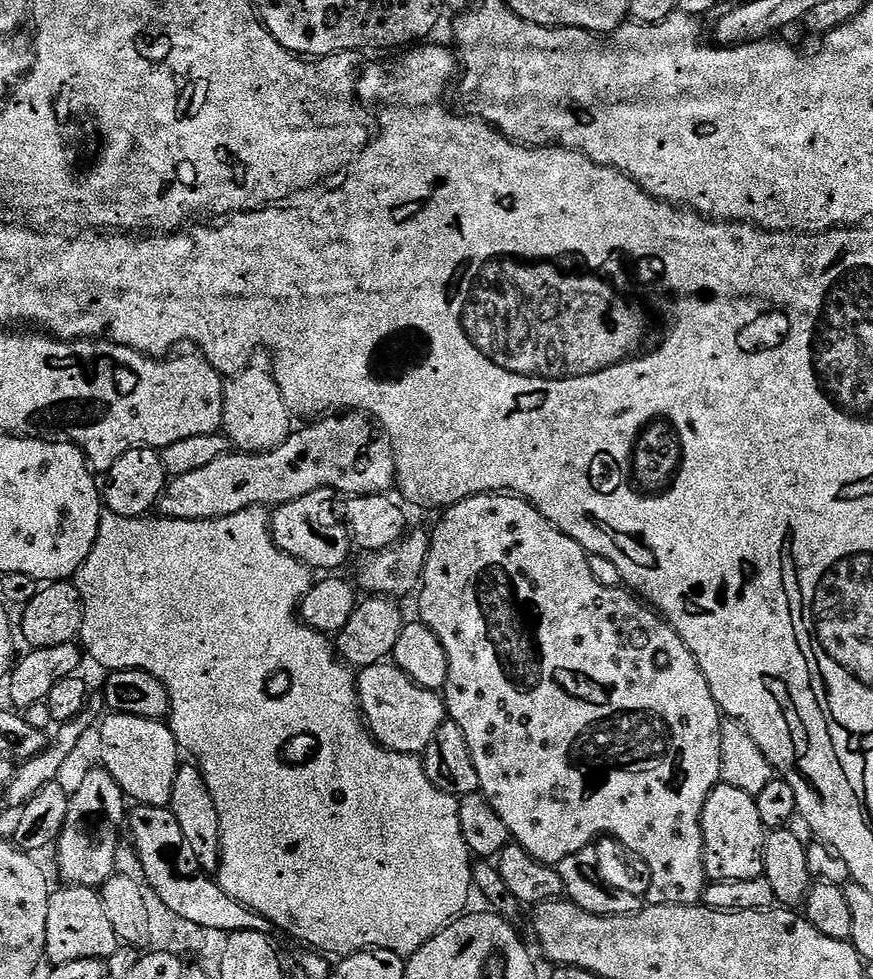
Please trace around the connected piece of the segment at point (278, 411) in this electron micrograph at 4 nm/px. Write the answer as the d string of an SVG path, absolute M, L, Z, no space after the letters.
M249 366L237 372L224 386L224 426L223 435L241 452L268 452L282 442L286 442L294 431L294 417L289 412L278 390L278 382L271 371L264 372L257 366Z

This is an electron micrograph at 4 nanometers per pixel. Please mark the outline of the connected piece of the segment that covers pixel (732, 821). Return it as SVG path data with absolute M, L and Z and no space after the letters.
M723 782L712 789L702 810L704 875L709 881L749 880L764 875L764 838L766 829L758 818L756 797Z

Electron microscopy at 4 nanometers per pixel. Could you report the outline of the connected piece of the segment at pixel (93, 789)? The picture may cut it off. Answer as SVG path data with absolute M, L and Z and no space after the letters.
M103 766L92 768L71 789L64 829L56 839L56 864L65 885L99 889L117 871L120 827L126 824L126 797L118 782Z

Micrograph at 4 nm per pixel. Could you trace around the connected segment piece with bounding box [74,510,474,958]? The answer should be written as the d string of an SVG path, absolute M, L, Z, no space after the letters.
M249 510L247 512L238 512L235 516L221 516L219 520L173 520L171 518L159 518L160 520L137 518L131 520L125 516L105 511L100 517L98 538L94 542L90 554L84 559L84 564L74 577L76 589L80 591L80 597L84 599L84 621L80 627L79 643L87 655L88 652L92 655L93 662L101 664L104 670L108 672L117 672L123 668L133 667L134 660L132 660L132 656L136 656L135 663L139 667L150 674L154 674L168 687L170 727L174 738L181 749L188 751L189 748L196 755L194 757L195 763L206 778L206 786L214 798L214 806L218 806L218 822L220 823L220 871L218 873L218 883L226 894L236 899L238 903L244 904L250 911L264 916L273 925L276 923L284 928L289 924L308 943L307 947L309 949L319 950L324 954L331 954L330 952L351 954L361 952L363 948L381 948L407 958L414 955L423 944L430 942L430 938L434 938L434 934L441 932L447 924L451 924L457 916L461 915L469 907L469 905L467 906L468 895L474 892L472 883L474 857L466 846L466 838L462 838L462 825L458 822L459 799L446 794L442 790L438 790L438 786L434 786L434 782L430 782L430 778L426 778L424 762L419 755L411 752L395 752L389 748L384 748L368 731L368 726L365 724L360 710L360 699L356 693L356 676L353 669L338 659L338 653L333 641L325 633L317 632L316 629L308 627L307 624L298 619L298 605L302 599L302 587L300 588L302 565L300 561L295 560L290 554L286 554L272 541L269 517L267 515L255 516L256 514L255 511Z

